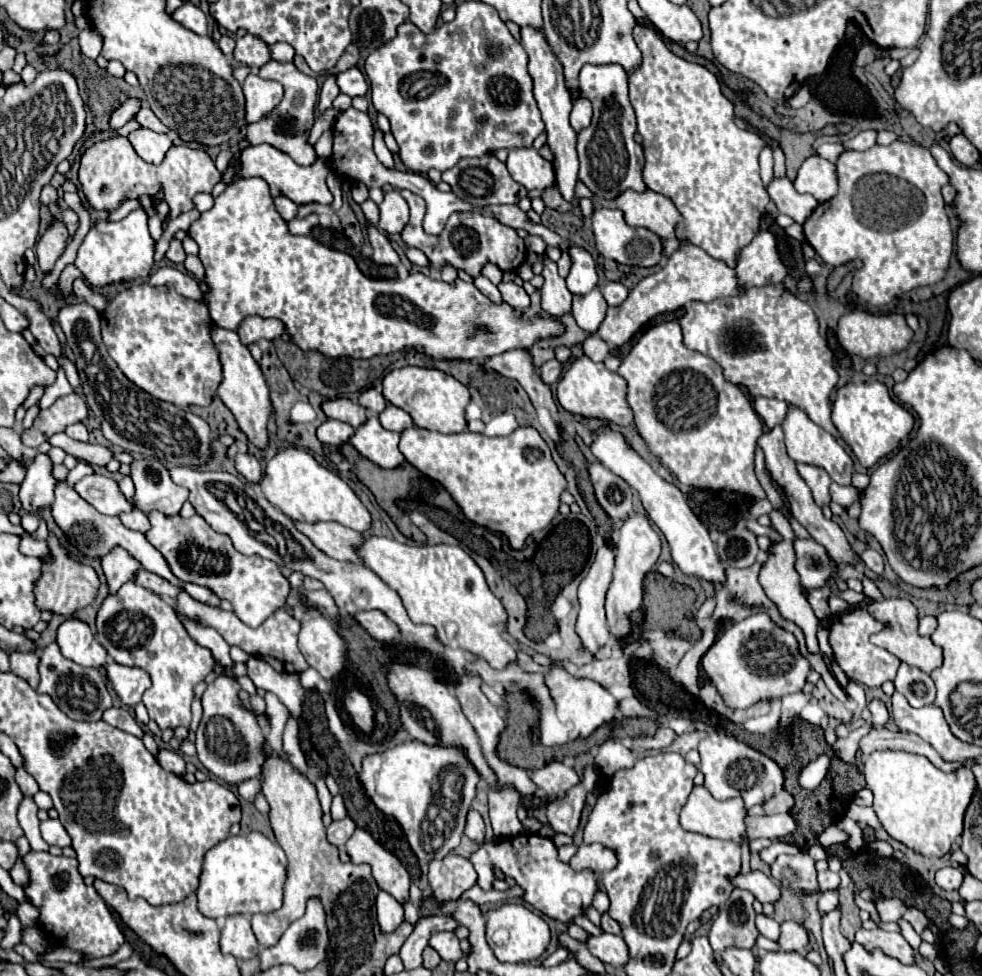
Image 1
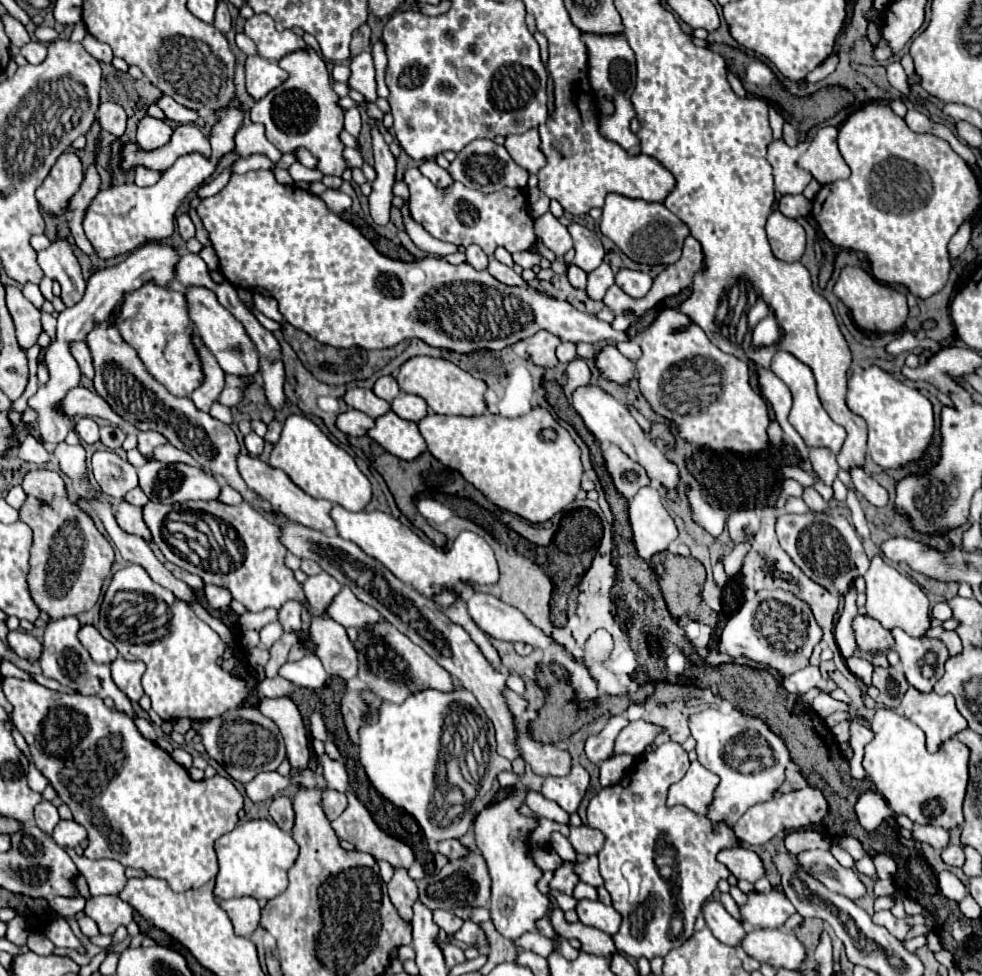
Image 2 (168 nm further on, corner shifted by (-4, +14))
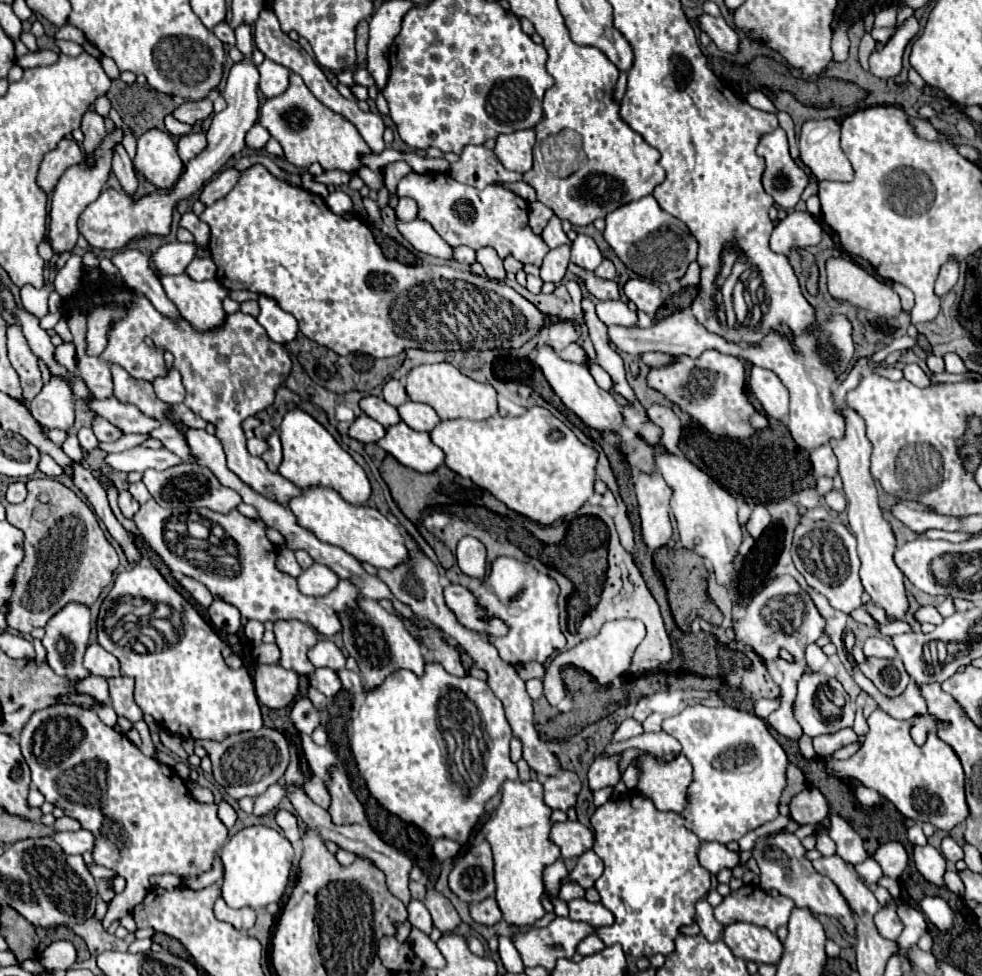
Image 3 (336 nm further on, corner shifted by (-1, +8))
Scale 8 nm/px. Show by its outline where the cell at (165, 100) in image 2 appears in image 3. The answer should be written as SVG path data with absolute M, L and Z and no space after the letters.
M200 100L200 102L184 102L182 106L178 106L172 116L184 124L196 124L198 120L204 120L212 114L212 100Z

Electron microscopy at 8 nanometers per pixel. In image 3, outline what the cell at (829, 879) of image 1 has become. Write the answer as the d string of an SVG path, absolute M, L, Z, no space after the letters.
M818 834L818 836L816 836L816 850L818 850L822 856L834 856L834 854L836 854L836 846L834 846L834 842L828 838L828 834Z

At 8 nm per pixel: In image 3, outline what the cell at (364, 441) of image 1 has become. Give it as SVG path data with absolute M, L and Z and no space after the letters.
M404 422L388 426L378 446L416 472L432 472L444 462L444 452L430 442L428 432L416 432Z

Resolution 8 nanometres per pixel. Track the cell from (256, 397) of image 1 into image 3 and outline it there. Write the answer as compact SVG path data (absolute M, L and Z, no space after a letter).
M186 274L180 276L164 276L160 278L168 298L176 304L184 320L190 320L198 332L206 332L206 328L218 328L222 320L226 320L226 312L222 310L222 300L228 296L228 290L218 284L218 280L194 282Z

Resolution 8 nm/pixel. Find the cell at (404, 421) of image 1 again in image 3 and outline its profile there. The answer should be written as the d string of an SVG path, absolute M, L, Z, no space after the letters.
M410 400L404 402L402 406L398 406L398 414L400 414L402 422L406 422L412 430L430 432L440 422L440 418L432 406L420 404L420 402L410 402Z

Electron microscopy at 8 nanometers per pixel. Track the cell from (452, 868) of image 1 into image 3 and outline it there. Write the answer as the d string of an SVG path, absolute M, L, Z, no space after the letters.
M440 838L440 840L436 840L436 842L434 842L432 850L434 850L434 854L436 854L436 858L438 858L438 860L446 860L446 858L454 858L454 856L458 854L460 844L458 844L458 842L454 842L454 840Z

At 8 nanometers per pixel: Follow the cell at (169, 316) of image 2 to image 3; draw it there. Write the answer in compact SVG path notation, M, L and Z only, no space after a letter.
M168 372L166 376L160 376L158 380L152 382L152 386L154 386L156 396L162 402L168 402L172 406L184 402L184 398L186 398L186 390L182 386L182 380L180 380L178 372Z

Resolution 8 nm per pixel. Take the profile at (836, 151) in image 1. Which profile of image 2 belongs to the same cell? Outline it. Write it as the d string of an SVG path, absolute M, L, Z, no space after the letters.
M783 138L773 140L767 146L767 160L773 166L775 190L781 194L801 194L805 186L811 182L811 174L807 170L799 170L797 160L809 147L809 140L795 148L787 146Z

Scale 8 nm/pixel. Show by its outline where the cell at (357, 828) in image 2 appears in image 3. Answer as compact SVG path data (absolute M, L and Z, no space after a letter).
M332 768L330 776L332 776L332 784L328 786L330 796L332 796L330 816L332 816L334 824L362 824L364 808L358 802L358 798L354 796L348 776L338 768Z

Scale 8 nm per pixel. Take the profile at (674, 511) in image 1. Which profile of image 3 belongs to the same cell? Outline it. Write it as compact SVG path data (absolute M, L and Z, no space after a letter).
M540 346L538 358L536 358L538 366L542 368L548 384L552 386L552 390L556 392L556 396L564 402L566 408L570 408L588 428L594 428L598 432L614 432L620 434L622 430L622 408L616 404L616 400L602 390L594 378L590 376L588 368L582 364L574 364L574 362L566 362L562 360L552 348L548 346Z

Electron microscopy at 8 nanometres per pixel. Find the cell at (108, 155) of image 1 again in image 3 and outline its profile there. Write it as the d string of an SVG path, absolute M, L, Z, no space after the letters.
M202 132L184 134L184 136L180 136L180 140L178 140L178 144L176 144L178 156L180 156L184 162L190 160L190 158L194 158L196 154L200 154L204 148L206 148L206 134L202 134Z

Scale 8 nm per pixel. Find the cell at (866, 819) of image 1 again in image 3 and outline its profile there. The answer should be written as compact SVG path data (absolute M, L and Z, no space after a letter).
M930 844L926 846L914 846L914 862L918 872L932 884L944 886L944 872L946 872L946 860L944 856L932 848Z

